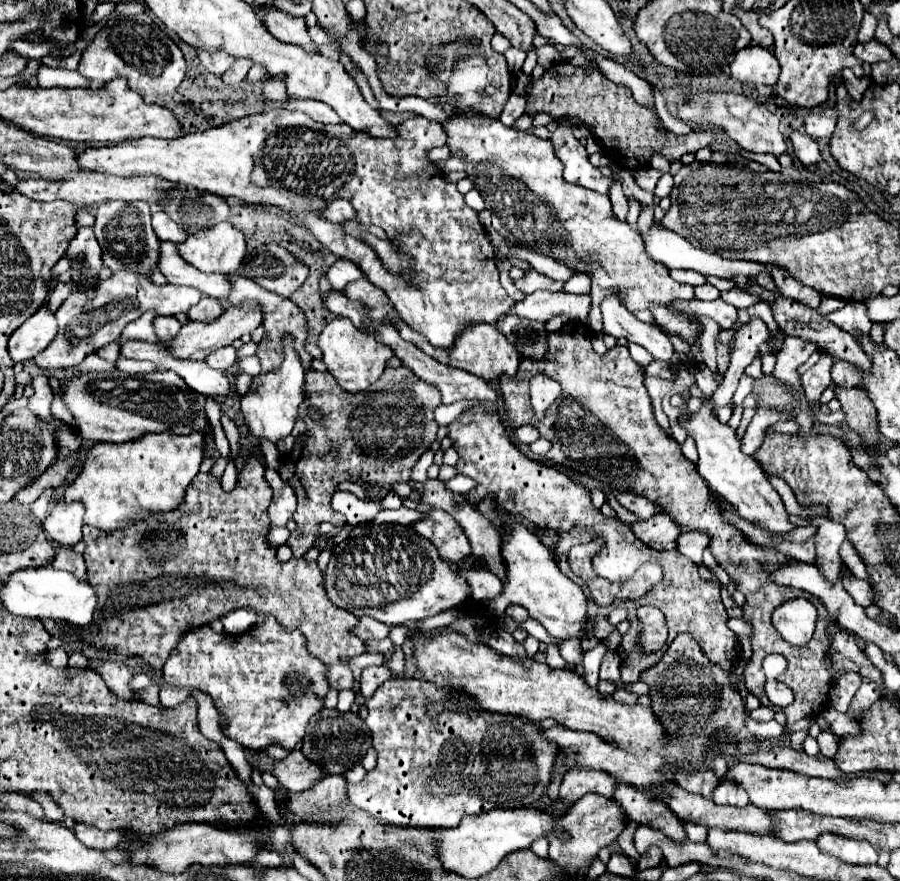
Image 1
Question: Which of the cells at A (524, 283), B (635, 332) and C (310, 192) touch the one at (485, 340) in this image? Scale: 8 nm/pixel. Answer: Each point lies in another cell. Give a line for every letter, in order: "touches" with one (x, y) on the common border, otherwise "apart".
A: apart
B: apart
C: touches (429, 341)

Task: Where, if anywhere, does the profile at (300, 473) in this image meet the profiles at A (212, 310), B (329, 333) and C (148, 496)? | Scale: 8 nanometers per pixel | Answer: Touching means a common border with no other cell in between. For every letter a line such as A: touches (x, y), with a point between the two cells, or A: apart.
A: apart
B: touches (347, 389)
C: apart

